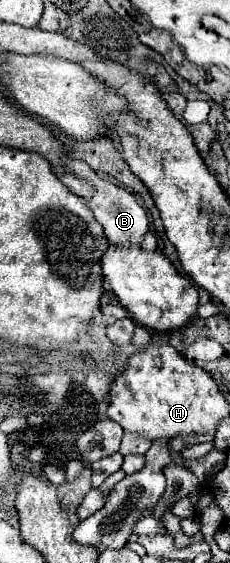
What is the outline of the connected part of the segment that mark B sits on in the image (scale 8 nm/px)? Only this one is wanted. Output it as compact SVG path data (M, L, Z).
M66 159L64 163L66 163L66 171L72 171L72 173L96 183L96 193L94 193L92 199L88 199L88 205L94 211L96 221L104 227L104 233L106 233L110 245L116 245L116 247L140 247L142 239L148 233L148 217L146 217L146 211L142 209L142 205L136 201L136 197L130 191L126 191L126 189L122 189L122 187L118 187L118 185L114 185L110 181L100 179L84 161Z

